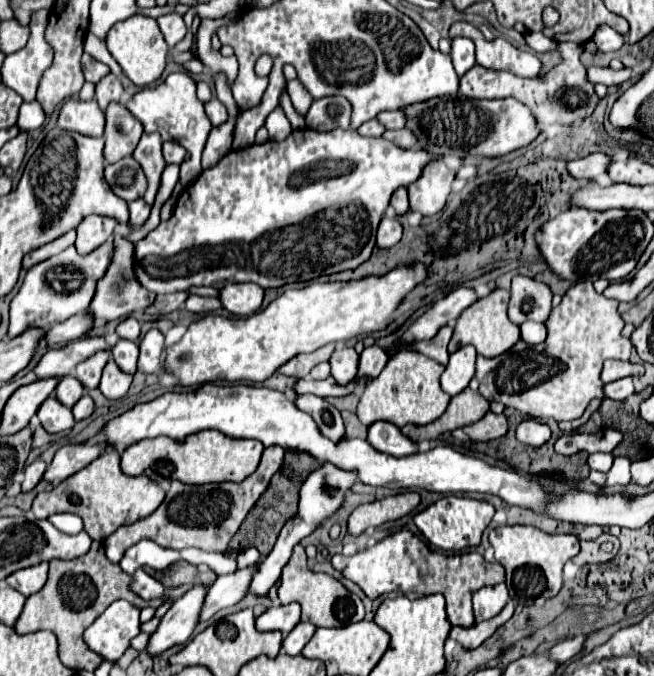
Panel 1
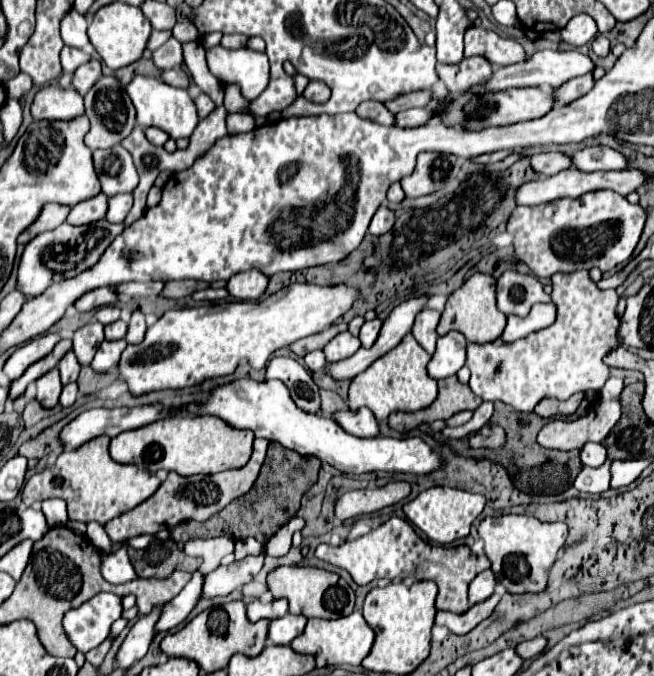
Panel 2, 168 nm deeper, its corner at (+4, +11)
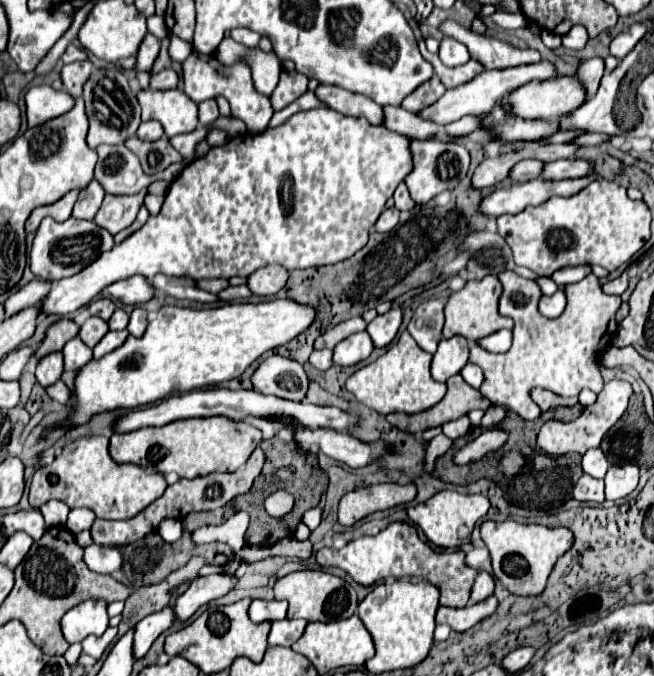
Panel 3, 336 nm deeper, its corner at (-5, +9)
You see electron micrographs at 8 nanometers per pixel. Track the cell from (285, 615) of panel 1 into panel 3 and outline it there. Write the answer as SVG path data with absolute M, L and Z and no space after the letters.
M252 600L250 604L250 620L252 622L274 622L274 620L284 620L288 610L288 602L284 600Z

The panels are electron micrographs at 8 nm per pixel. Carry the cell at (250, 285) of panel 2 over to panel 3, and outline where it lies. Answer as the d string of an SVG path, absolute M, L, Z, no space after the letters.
M264 266L248 276L248 286L256 296L272 296L284 288L290 272L284 266Z

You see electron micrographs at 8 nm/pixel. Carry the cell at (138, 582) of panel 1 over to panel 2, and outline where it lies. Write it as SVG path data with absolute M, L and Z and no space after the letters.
M121 548L115 554L103 554L101 556L101 570L103 570L103 578L113 584L125 584L125 582L137 580L135 568L133 568L125 548Z

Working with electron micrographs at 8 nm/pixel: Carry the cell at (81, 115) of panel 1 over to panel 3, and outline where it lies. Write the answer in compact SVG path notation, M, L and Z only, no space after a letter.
M32 86L26 94L26 118L28 128L44 124L60 114L66 114L74 106L74 98L64 90L54 90L52 86Z

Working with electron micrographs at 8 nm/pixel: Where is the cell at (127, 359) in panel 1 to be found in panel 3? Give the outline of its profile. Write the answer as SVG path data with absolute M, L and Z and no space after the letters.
M116 308L112 318L108 320L110 330L124 330L128 326L128 312L124 308Z

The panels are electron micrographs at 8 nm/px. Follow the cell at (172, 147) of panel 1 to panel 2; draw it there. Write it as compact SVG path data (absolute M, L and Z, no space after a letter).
M147 128L147 130L145 130L145 136L147 136L147 140L151 140L151 144L155 144L155 146L163 146L163 144L169 140L169 134L167 134L167 132L161 132L159 128Z

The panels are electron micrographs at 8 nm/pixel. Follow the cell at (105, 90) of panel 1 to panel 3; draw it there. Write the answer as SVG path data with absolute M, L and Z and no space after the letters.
M88 60L64 64L62 70L60 70L60 78L62 78L64 90L66 90L68 94L72 94L74 98L76 98L76 96L82 96L82 86L84 86L84 82L88 80L90 72L92 72L92 64L90 64Z

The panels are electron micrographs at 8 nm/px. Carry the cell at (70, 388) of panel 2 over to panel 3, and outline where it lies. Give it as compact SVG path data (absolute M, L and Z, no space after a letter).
M54 382L52 386L48 386L46 388L46 394L52 398L52 400L56 400L56 402L60 402L60 404L68 404L68 400L70 400L70 390L66 388L66 384L64 382Z

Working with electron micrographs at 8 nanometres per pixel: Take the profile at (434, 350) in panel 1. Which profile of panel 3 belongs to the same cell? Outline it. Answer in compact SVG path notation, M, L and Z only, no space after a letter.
M430 298L422 302L408 324L408 332L416 340L416 344L434 354L438 342L442 340L442 324L444 324L444 304L436 298Z

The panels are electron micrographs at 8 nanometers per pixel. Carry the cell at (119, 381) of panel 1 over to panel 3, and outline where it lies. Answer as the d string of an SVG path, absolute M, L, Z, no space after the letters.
M110 330L102 338L102 342L98 342L98 346L94 346L94 358L102 358L104 354L108 354L108 352L116 350L118 346L122 346L126 336L128 336L128 330Z

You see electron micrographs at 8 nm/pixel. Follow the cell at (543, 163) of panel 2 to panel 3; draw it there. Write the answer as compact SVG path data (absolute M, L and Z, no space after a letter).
M520 160L518 164L512 166L508 178L512 182L528 182L534 180L542 170L542 162L540 160Z

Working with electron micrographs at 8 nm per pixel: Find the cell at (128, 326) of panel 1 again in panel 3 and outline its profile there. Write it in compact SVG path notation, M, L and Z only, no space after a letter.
M98 298L86 306L90 316L100 316L102 320L108 320L112 316L114 308L116 308L116 304L110 298Z

